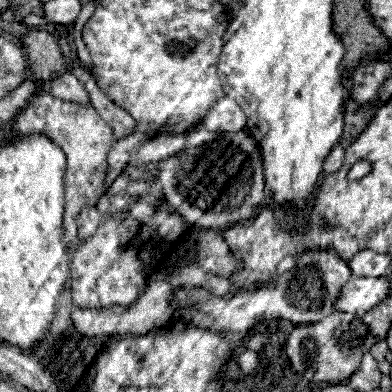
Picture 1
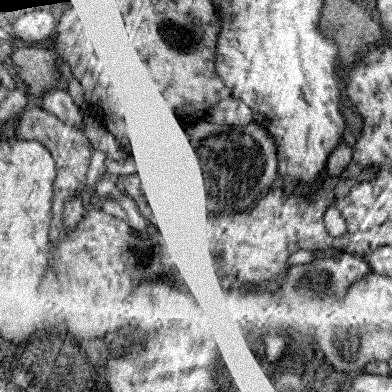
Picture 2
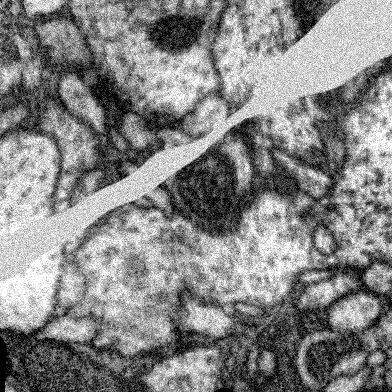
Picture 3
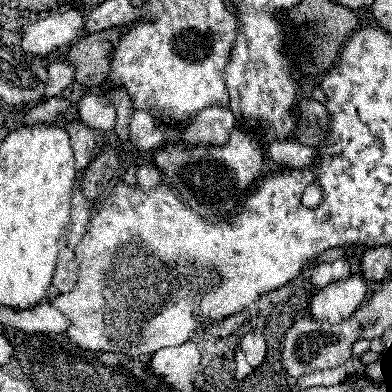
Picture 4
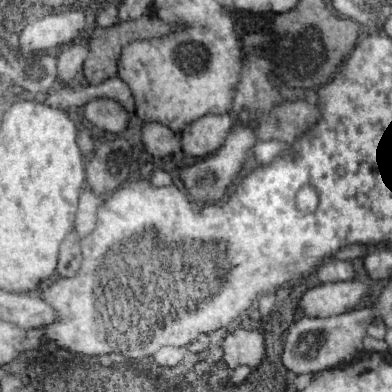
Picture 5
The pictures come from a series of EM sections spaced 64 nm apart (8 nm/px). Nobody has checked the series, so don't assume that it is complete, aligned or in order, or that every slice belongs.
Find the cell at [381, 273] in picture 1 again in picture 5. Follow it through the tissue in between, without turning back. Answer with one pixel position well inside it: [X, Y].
[383, 264]

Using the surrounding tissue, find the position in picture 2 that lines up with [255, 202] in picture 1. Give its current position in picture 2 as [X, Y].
[261, 195]

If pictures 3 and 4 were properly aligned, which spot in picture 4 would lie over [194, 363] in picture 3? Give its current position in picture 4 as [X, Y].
[182, 350]

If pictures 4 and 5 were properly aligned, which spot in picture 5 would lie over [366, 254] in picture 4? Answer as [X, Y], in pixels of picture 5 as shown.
[369, 257]

